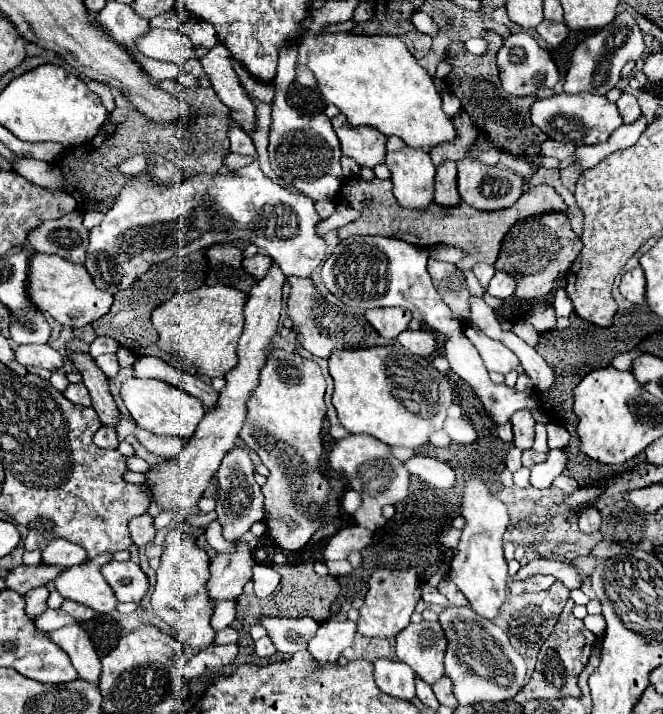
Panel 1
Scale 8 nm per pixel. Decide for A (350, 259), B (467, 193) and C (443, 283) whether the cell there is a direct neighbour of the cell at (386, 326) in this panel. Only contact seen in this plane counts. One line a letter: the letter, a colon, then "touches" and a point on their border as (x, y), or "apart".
A: touches (390, 307)
B: apart
C: apart

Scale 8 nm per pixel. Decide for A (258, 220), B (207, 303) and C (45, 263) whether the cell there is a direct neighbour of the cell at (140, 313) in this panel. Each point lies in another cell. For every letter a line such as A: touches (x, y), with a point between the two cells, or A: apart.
A: touches (156, 263)
B: touches (161, 304)
C: touches (106, 313)

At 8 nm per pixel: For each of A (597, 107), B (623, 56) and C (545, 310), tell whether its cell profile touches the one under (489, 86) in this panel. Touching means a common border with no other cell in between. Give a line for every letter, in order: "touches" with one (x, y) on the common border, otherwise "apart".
A: touches (534, 123)
B: apart
C: apart

